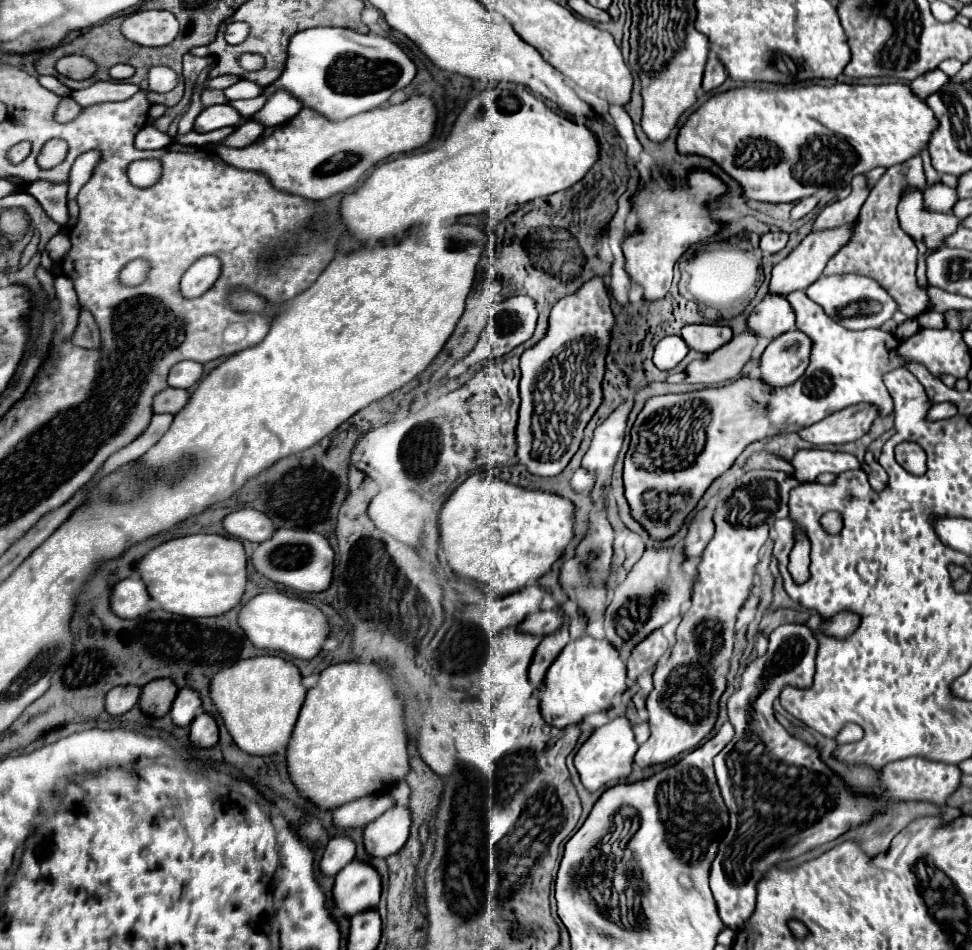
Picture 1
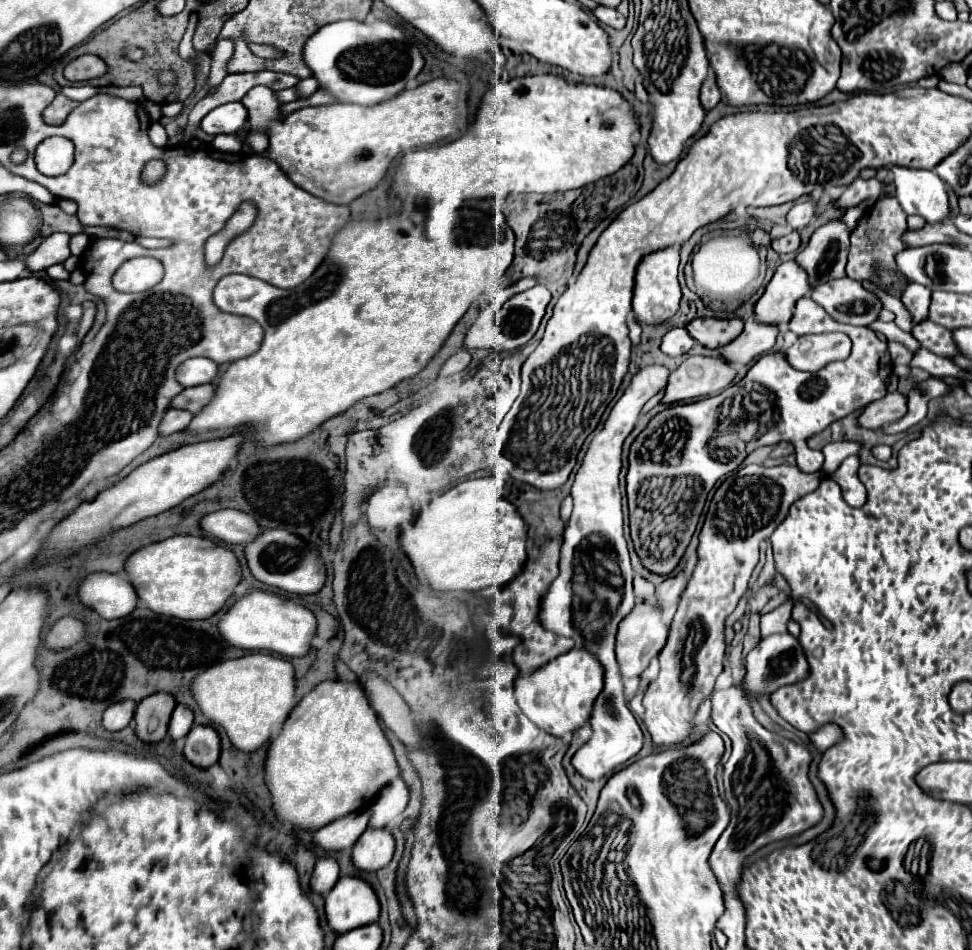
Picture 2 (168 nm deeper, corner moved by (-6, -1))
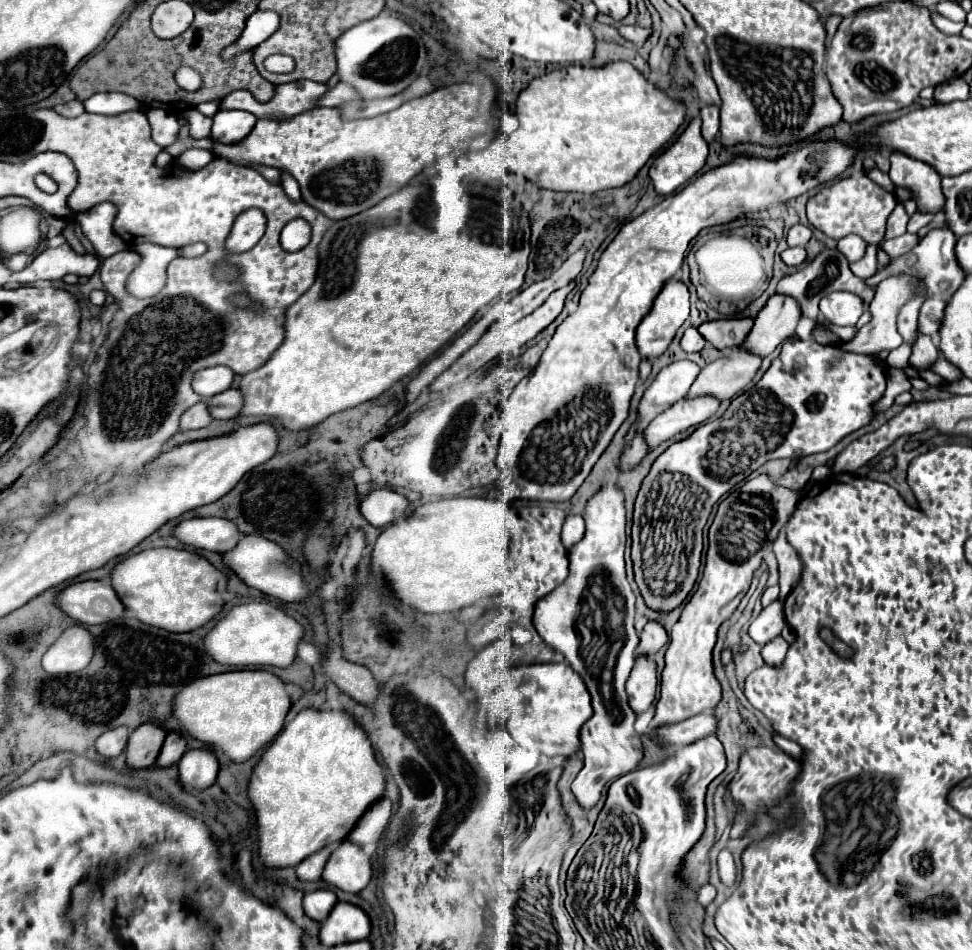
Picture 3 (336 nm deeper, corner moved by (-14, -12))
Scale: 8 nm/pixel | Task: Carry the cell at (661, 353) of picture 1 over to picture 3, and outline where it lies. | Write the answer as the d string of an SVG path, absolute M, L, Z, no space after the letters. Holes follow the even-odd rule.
M688 328L680 340L684 352L700 352L704 348L704 338L698 334L696 328Z

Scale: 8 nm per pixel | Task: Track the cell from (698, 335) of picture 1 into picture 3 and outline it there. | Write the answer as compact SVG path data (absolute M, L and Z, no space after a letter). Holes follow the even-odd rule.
M716 320L716 322L704 322L698 332L704 336L706 342L710 342L718 350L726 348L738 348L744 344L746 336L750 334L752 320Z

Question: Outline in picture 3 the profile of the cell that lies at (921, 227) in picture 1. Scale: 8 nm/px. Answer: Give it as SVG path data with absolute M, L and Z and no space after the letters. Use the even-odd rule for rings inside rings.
M894 152L890 156L890 178L896 186L906 188L916 202L916 212L940 214L946 204L946 196L942 194L942 176L934 172L932 166L912 160L904 154Z

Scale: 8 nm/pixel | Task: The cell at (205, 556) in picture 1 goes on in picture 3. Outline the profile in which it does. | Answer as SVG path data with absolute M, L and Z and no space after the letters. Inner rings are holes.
M150 548L150 550L144 550L144 552L132 554L130 558L126 558L124 562L120 562L120 564L112 570L112 586L114 586L114 590L118 592L118 596L122 598L124 606L126 606L128 610L132 610L134 616L136 616L140 622L150 624L150 626L156 626L156 628L162 628L162 630L166 630L166 632L192 632L192 630L204 626L206 622L210 622L212 618L216 618L216 616L222 612L222 606L224 606L222 594L226 592L226 584L228 584L226 574L220 572L216 566L212 566L206 558L202 558L202 556L194 554L194 552L188 552L188 550L174 550L174 548Z

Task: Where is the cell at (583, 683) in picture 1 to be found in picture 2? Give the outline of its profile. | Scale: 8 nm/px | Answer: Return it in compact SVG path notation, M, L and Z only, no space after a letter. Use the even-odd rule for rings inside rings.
M570 649L564 655L548 661L528 675L520 675L514 681L514 697L522 713L542 731L562 737L580 729L590 715L590 703L602 691L602 665L590 657L584 649Z

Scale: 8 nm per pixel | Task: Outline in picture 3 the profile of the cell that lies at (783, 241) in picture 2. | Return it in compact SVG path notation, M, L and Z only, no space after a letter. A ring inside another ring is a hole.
M796 246L796 248L784 250L780 256L788 266L800 266L804 262L804 258L806 258L806 250L802 246Z

